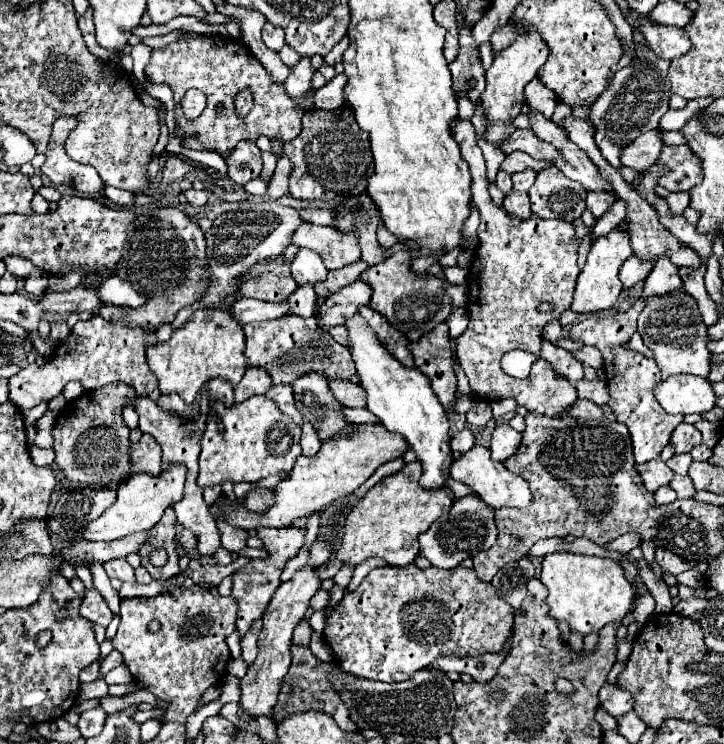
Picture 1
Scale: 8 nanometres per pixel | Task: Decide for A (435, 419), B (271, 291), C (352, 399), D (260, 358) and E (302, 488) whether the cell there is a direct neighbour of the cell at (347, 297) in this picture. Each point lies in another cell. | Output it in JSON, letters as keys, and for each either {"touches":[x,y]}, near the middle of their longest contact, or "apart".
{"A":{"touches":[350,317]},"B":"apart","C":"apart","D":{"touches":[318,325]},"E":"apart"}

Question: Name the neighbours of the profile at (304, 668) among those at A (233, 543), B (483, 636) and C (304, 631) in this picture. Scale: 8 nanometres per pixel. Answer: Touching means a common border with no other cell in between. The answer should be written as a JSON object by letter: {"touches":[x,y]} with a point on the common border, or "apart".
{"A":"apart","B":{"touches":[338,664]},"C":{"touches":[300,645]}}

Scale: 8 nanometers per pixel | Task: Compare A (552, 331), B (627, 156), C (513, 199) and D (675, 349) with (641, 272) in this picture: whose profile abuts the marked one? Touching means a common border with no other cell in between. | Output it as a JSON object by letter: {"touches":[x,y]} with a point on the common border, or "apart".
{"A":"apart","B":"apart","C":"apart","D":"apart"}

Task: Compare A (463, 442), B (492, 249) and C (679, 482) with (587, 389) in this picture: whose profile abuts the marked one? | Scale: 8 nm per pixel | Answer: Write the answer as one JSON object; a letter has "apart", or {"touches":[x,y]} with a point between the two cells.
{"A":"apart","B":{"touches":[575,389]},"C":"apart"}

